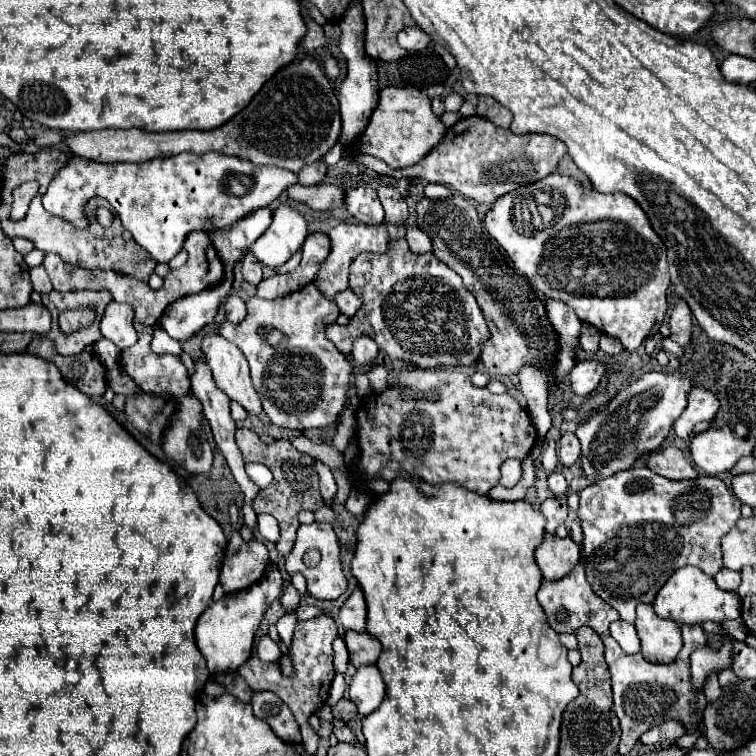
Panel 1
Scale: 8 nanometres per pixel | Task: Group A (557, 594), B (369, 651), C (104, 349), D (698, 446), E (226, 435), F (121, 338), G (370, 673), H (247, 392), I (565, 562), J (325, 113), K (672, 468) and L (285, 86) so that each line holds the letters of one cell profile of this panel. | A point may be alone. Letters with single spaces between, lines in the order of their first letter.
A
B
C
D
E
F
G
H
I
J L
K

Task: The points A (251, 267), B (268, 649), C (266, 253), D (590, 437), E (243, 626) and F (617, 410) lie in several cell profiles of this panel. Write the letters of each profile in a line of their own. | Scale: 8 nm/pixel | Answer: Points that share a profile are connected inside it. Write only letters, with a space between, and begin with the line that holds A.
A
B
C
D F
E

